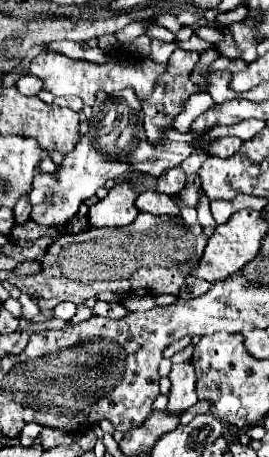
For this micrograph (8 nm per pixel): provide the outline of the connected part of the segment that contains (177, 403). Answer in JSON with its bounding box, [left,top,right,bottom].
[167,360,197,412]

